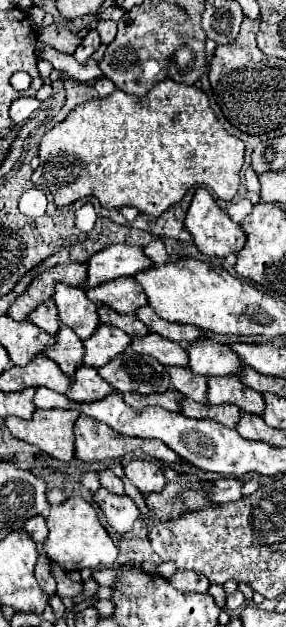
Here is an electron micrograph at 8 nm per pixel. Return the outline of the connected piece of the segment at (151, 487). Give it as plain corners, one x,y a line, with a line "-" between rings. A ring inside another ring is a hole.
132,461
124,467
124,473
140,493
160,493
168,483
162,469
152,461

